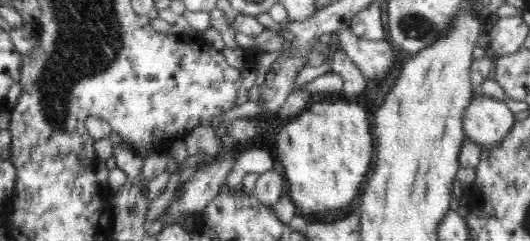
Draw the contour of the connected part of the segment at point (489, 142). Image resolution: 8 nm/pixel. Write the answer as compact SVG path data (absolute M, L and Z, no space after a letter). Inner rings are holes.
M479 94L474 95L462 118L466 139L486 149L501 143L512 130L514 122L514 114L506 106L506 101Z

